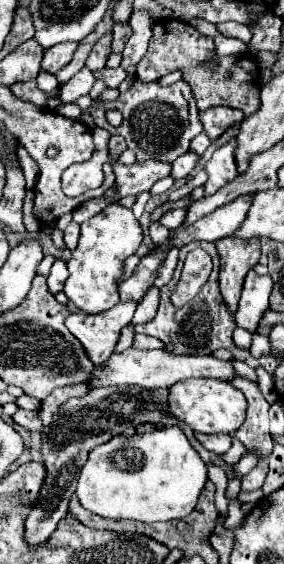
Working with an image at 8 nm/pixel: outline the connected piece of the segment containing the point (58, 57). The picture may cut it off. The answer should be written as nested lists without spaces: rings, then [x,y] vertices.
[[[69,42],[69,44],[55,44],[53,48],[45,50],[43,60],[41,60],[41,70],[49,72],[49,74],[59,72],[61,66],[71,62],[71,56],[77,50],[77,46],[79,46],[77,42]]]

